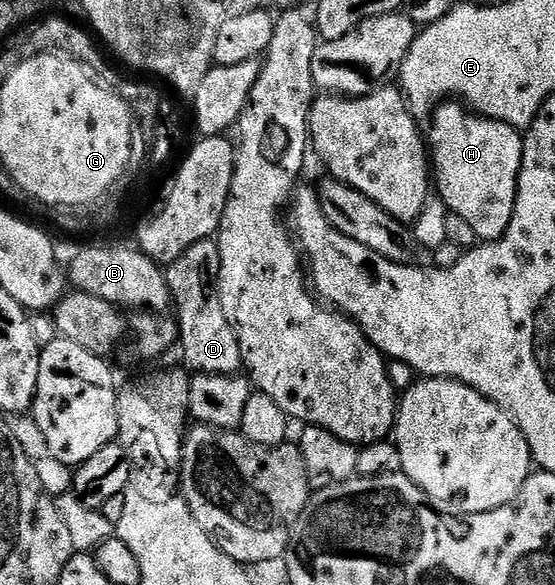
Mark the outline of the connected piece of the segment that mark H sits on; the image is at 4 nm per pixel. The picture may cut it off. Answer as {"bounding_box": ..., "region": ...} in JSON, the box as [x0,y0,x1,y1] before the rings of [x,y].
{"bounding_box":[428,101,523,241],"region":[[[458,101],[439,103],[428,126],[437,198],[449,214],[464,217],[480,241],[501,239],[512,221],[518,196],[523,132],[507,123],[471,113]]]}

